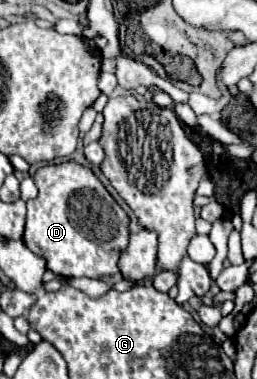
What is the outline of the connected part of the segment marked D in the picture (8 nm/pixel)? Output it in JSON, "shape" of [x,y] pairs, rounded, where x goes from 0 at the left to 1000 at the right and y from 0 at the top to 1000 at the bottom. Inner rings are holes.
{"shape":[[[261,422],[237,433],[160,438],[136,454],[128,475],[152,512],[144,522],[105,528],[105,591],[89,617],[97,649],[144,675],[167,675],[183,691],[183,707],[245,734],[447,728],[463,718],[463,681],[486,665],[486,649],[502,649],[502,570],[416,507],[416,496],[377,470],[377,459],[362,459],[354,443],[292,422]]]}

